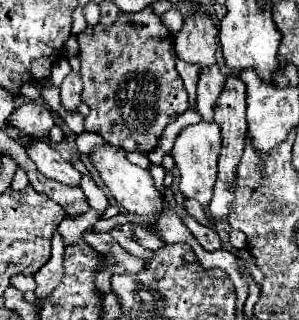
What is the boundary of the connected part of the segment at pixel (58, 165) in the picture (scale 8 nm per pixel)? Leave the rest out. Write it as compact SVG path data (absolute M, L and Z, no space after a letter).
M29 136L29 144L23 148L25 148L27 156L35 162L39 172L45 174L47 178L53 178L61 184L79 184L81 182L81 174L69 162L65 162L61 158L61 154L51 148L49 142Z

